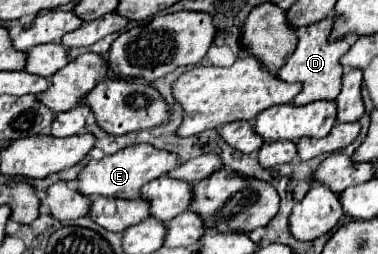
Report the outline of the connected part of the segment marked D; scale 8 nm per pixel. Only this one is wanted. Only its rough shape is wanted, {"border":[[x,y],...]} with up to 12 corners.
{"border":[[335,16],[299,32],[277,70],[301,82],[293,104],[335,100],[351,40],[327,42]]}

